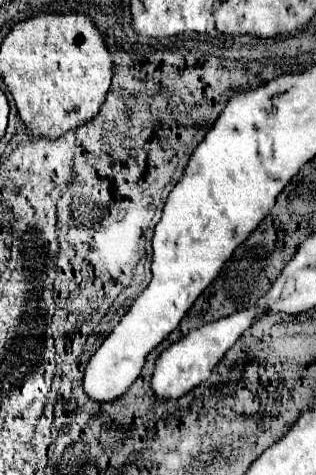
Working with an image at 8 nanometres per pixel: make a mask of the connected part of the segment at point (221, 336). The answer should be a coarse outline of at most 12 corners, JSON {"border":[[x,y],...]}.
{"border":[[250,309],[206,323],[164,349],[156,399],[204,383],[250,327]]}

